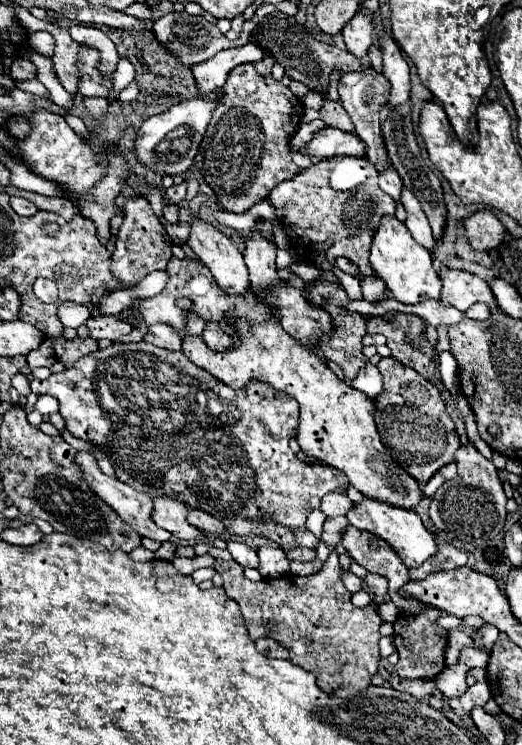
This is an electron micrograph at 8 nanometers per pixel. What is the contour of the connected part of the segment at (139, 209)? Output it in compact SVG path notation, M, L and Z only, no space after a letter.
M140 197L128 199L128 203L124 207L124 223L120 227L116 249L112 253L112 265L110 265L112 275L118 279L118 283L124 289L132 289L150 271L166 269L170 257L172 257L172 241L168 237L164 225L154 215L150 203L146 199L140 199Z

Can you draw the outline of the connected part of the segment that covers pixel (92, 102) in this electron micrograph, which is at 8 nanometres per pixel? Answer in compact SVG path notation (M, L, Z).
M90 97L90 99L84 99L84 107L90 111L90 115L102 117L108 111L108 101L104 97Z

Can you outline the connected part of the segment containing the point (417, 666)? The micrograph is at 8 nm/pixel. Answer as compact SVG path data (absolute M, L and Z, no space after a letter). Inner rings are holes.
M422 611L416 615L404 615L400 613L394 621L394 647L400 655L396 663L396 673L402 679L428 679L432 681L446 665L444 665L444 653L448 643L448 629L440 629L436 625L436 619L440 617L440 611Z

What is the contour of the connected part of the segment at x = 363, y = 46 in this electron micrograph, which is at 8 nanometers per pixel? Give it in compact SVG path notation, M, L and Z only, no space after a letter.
M362 13L354 15L354 19L350 19L342 29L348 53L352 53L354 57L364 57L368 47L372 45L372 31L372 17L366 17Z

